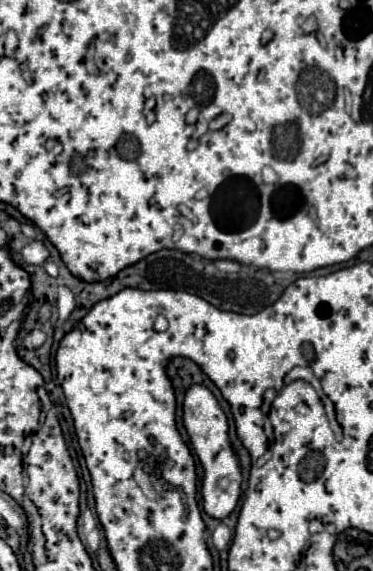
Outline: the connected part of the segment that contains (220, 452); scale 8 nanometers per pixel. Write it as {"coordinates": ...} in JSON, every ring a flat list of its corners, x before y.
{"coordinates":[[192,385,184,397,184,427,190,435,190,443,204,467,202,479,202,505,204,511,214,519,224,519,234,511,240,497,242,473,238,465,238,457,228,441,228,421,224,411,220,409,216,397,202,385]]}

